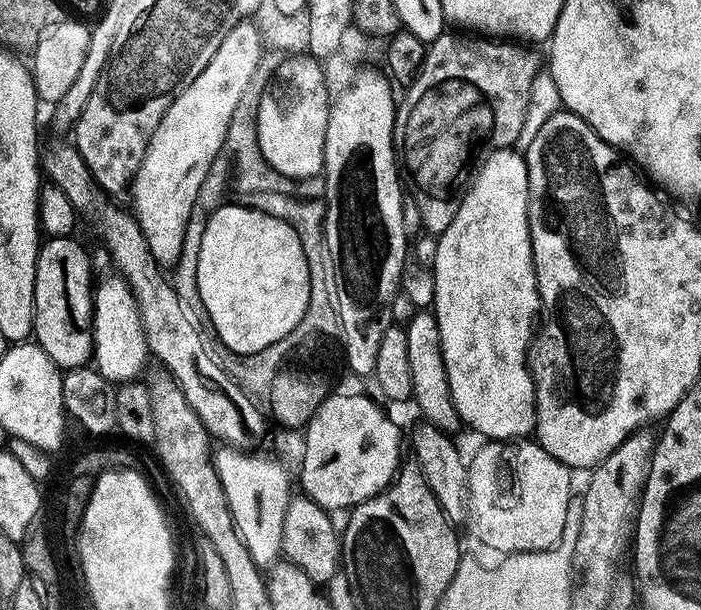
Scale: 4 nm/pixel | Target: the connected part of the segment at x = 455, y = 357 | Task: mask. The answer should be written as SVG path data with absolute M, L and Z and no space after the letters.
M500 146L489 151L484 163L476 169L476 175L472 177L472 182L468 186L466 198L462 202L458 214L454 214L454 222L450 222L448 229L437 239L437 258L434 259L431 271L434 282L431 307L435 311L438 322L438 334L442 342L442 358L450 394L454 398L454 406L458 410L461 421L467 427L469 424L474 431L481 432L489 441L508 442L508 440L512 440L512 442L516 442L527 437L536 426L536 382L530 371L530 360L528 364L528 343L532 340L532 327L535 324L537 327L542 309L536 285L536 271L532 265L532 243L528 229L528 162L515 147Z

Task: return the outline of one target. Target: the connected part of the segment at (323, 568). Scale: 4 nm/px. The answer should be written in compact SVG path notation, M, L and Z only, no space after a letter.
M296 494L286 506L286 522L282 522L283 559L298 566L318 586L334 579L336 572L338 576L342 568L342 536L331 519L327 508L318 506L306 495Z

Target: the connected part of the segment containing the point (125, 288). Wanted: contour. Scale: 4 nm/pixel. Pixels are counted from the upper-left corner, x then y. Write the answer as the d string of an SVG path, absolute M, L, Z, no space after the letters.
M111 274L95 285L92 293L92 346L94 367L113 382L135 380L144 363L150 360L148 343L143 336L138 306L130 286L118 274Z

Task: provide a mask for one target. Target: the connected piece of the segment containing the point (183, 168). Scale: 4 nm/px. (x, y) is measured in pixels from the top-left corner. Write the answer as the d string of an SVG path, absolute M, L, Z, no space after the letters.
M251 19L234 25L221 38L214 58L206 62L202 74L198 74L198 78L191 80L176 96L162 122L158 122L154 138L150 138L148 149L142 158L142 166L136 171L136 179L132 182L130 195L136 203L134 215L142 226L142 234L146 234L150 254L154 254L157 264L161 266L176 264L178 254L182 254L182 238L186 234L186 222L190 222L190 214L194 210L194 198L198 198L198 190L202 190L202 178L206 178L206 170L210 170L210 162L214 162L214 154L218 154L222 138L226 138L226 126L230 126L234 106L238 106L238 98L242 98L245 83L249 81L250 74L254 74L254 66L258 66L260 40L260 32Z

